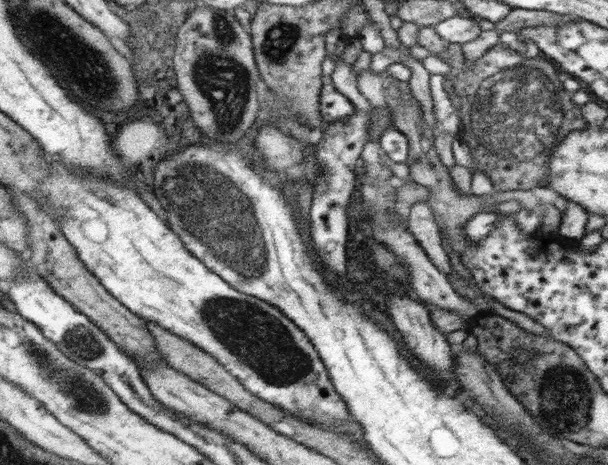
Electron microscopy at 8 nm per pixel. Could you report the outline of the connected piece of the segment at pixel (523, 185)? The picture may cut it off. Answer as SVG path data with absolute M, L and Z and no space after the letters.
M450 43L446 52L436 54L449 65L449 72L444 77L450 80L455 96L459 96L462 125L457 137L466 142L472 160L490 178L495 191L531 191L543 187L548 182L548 160L553 148L571 130L587 128L587 122L581 118L581 108L571 100L572 93L563 90L562 82L559 82L559 71L539 55L527 58L517 52L516 45L508 48L507 45L499 43L475 60L471 66L465 67L461 46Z

